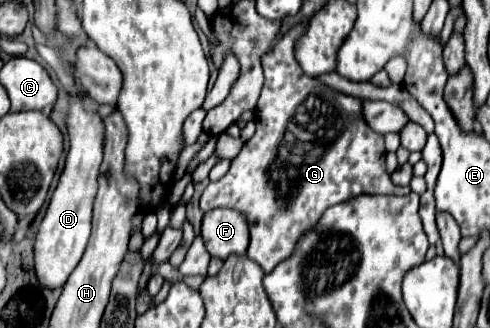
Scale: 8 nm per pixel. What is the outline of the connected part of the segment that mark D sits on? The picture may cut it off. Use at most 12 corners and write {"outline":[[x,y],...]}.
{"outline":[[71,99],[69,153],[33,247],[63,287],[91,231],[101,117]]}

